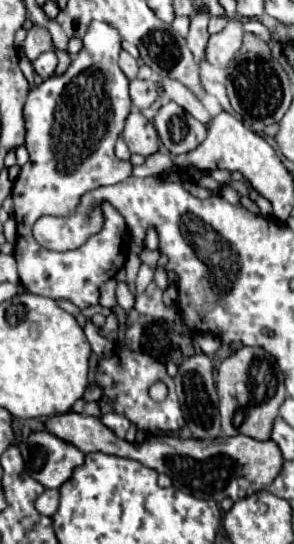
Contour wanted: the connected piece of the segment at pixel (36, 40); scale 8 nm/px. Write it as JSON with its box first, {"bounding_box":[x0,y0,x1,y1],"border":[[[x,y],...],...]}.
{"bounding_box":[22,26,54,62],"border":[[[32,26],[32,28],[28,30],[28,36],[26,36],[24,46],[22,46],[24,54],[26,54],[28,60],[32,60],[32,62],[34,62],[42,52],[48,52],[48,50],[52,50],[52,48],[54,48],[54,44],[52,44],[50,32],[48,32],[46,28],[42,28],[42,26]]]}

